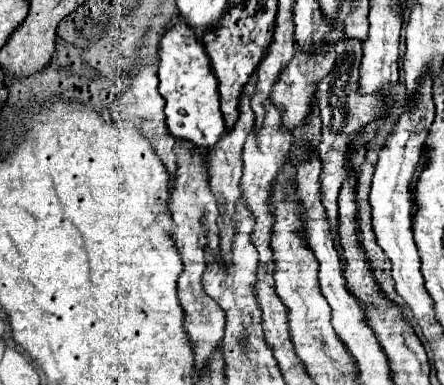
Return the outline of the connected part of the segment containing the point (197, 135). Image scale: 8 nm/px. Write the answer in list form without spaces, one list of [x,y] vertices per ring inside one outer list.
[[[182,21],[170,25],[168,33],[160,41],[160,95],[166,101],[166,125],[174,139],[188,141],[206,155],[222,139],[226,125],[220,111],[218,81],[210,71],[210,61],[206,59],[204,45]]]

